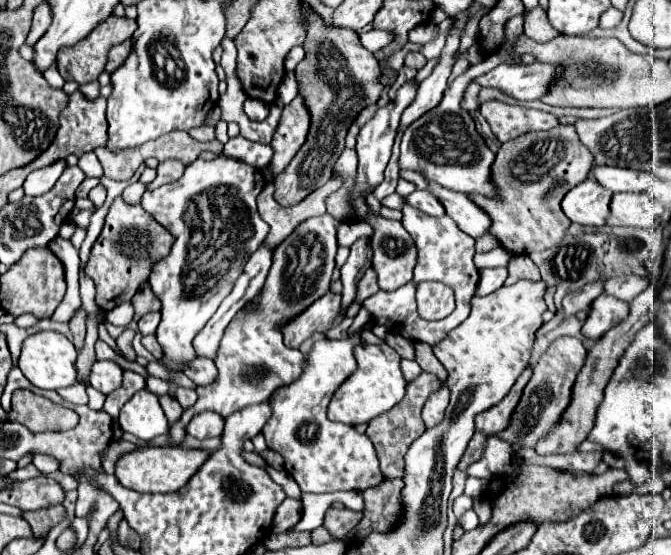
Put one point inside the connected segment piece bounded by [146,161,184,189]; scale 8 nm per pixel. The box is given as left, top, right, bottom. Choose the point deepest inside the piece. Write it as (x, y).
(168, 171)

